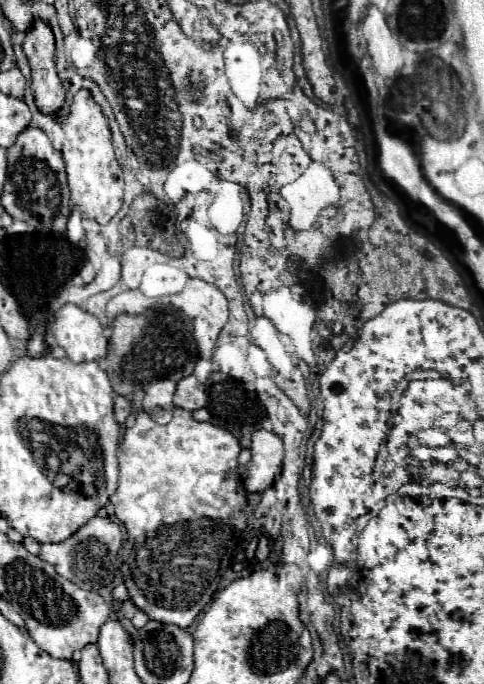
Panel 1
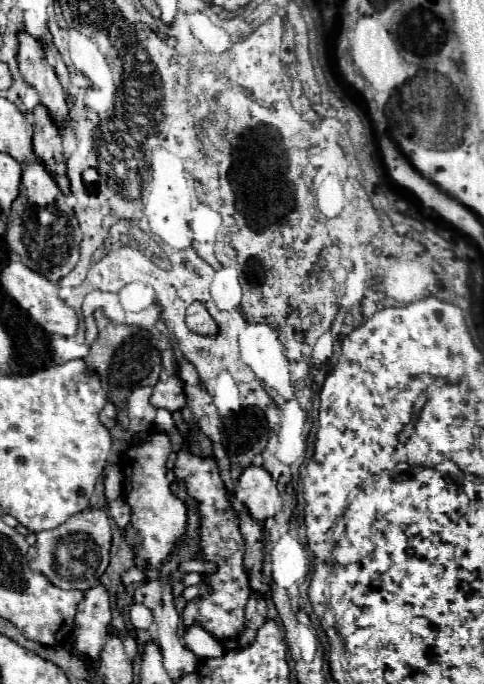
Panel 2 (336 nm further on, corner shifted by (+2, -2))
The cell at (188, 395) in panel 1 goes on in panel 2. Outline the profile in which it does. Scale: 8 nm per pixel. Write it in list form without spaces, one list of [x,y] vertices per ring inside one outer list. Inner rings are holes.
[[[173,375],[167,381],[159,381],[153,387],[151,405],[153,407],[163,407],[163,409],[167,409],[171,413],[183,409],[187,405],[187,401],[185,401],[185,393],[183,393],[181,379],[177,375]]]

